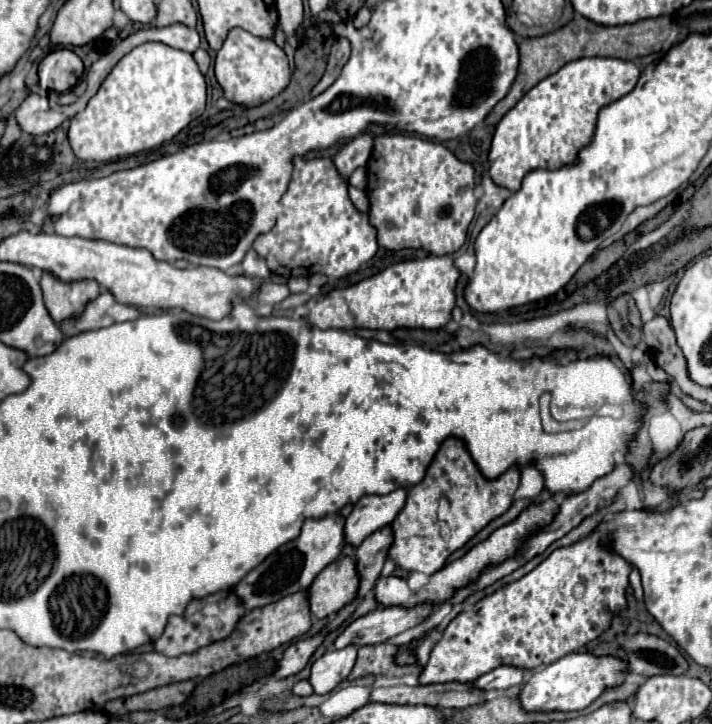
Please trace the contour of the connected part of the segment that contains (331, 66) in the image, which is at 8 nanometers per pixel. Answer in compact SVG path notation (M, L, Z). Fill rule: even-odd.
M338 38L338 40L334 42L334 46L332 46L326 72L324 72L322 80L316 84L316 88L312 90L310 96L318 96L320 92L324 92L324 90L340 76L340 70L342 70L342 66L348 62L348 58L350 58L350 42L348 42L348 38Z

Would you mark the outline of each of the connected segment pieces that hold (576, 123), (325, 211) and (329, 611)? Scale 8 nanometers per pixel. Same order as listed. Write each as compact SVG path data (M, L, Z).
M578 58L564 64L556 74L528 90L496 124L488 154L490 178L498 186L516 192L530 170L556 170L562 164L572 164L578 150L592 140L600 108L626 96L638 78L640 70L636 64L618 58Z
M296 158L294 172L288 186L288 192L282 196L278 204L276 224L270 232L258 236L254 242L254 250L268 262L268 268L274 274L292 278L292 276L312 276L312 274L326 274L328 278L344 278L360 268L360 264L368 262L376 250L376 228L368 222L368 214L360 214L350 198L348 198L348 184L340 178L336 166L328 158Z
M352 556L328 564L308 588L310 610L316 618L328 618L356 600L360 576Z

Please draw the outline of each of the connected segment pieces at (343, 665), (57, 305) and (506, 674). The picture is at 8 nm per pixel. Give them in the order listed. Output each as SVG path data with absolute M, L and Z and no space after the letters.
M350 644L342 650L328 650L324 656L312 662L310 668L310 684L316 694L332 692L346 676L350 674L356 662L356 646Z
M48 272L42 274L40 286L44 292L44 304L48 308L48 314L56 324L80 316L86 304L96 300L96 296L100 294L100 286L92 280L62 282Z
M498 666L492 672L480 676L474 684L482 690L508 690L512 686L520 686L524 678L524 670L518 666Z

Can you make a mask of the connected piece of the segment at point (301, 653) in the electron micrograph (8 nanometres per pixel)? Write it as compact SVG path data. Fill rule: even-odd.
M328 624L328 628L324 628L324 630L322 630L318 636L314 636L314 638L308 638L306 642L294 642L294 644L290 644L290 646L284 650L282 658L278 660L278 666L276 666L276 670L274 670L272 676L274 676L274 678L288 678L288 676L298 674L298 672L308 664L312 652L322 644L322 638L324 638L326 630L330 630L330 624Z

